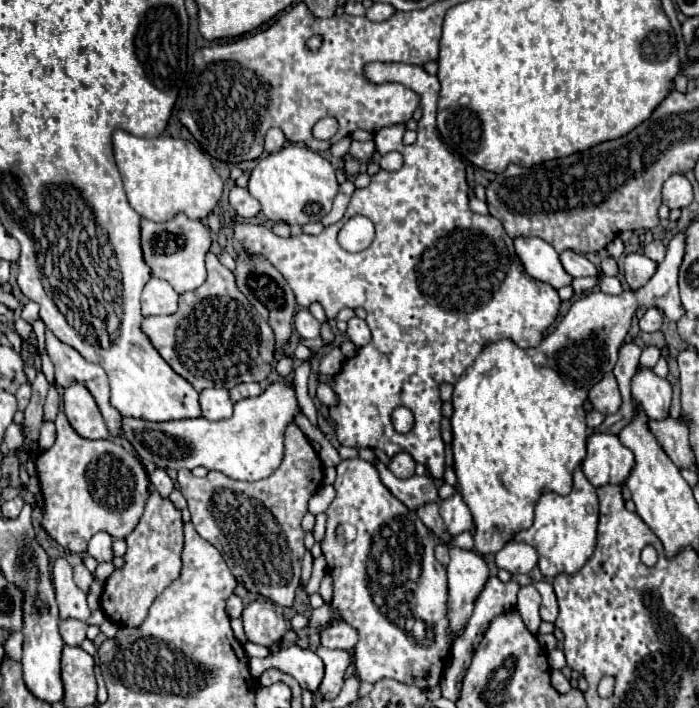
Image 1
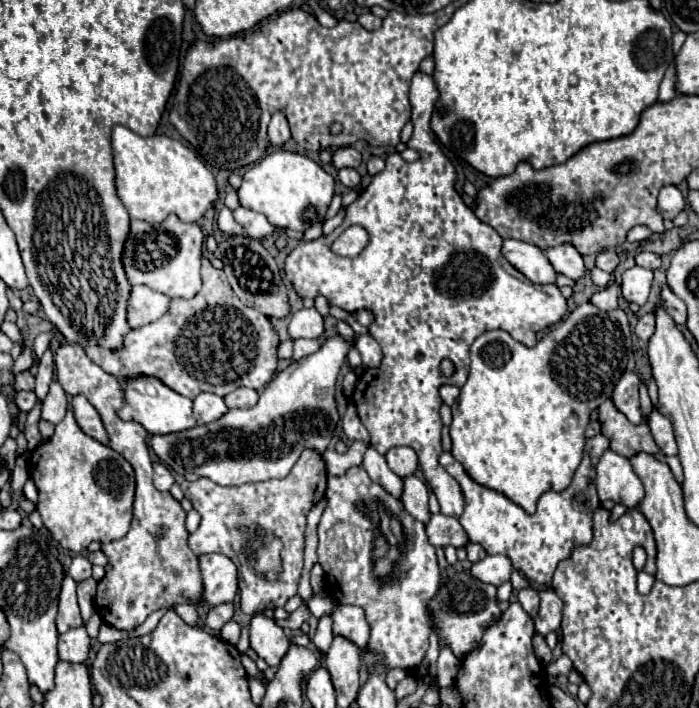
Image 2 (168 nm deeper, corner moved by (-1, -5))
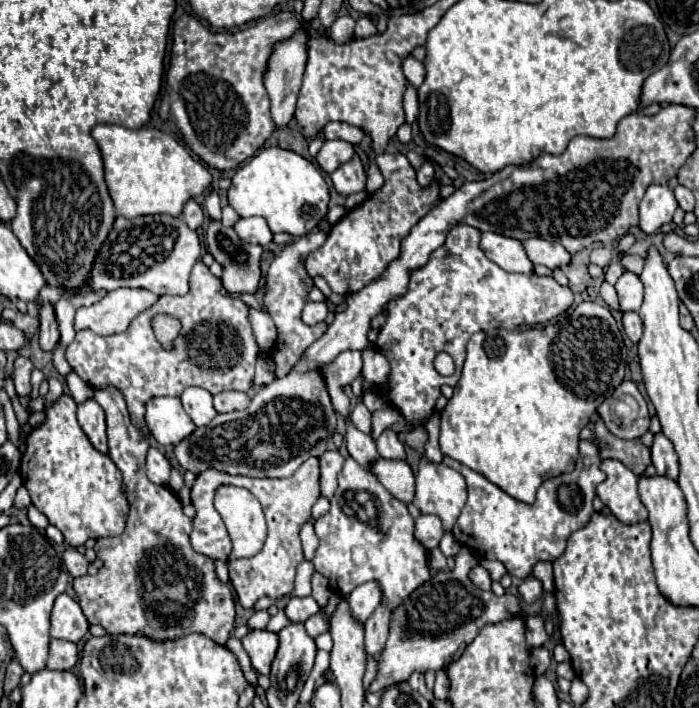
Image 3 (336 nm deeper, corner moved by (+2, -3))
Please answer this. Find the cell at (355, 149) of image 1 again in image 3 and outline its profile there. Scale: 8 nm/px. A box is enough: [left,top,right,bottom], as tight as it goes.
[317,141,355,173]

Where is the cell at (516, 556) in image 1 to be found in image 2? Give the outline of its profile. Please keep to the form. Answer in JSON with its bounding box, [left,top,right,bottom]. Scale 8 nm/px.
[470,555,512,587]

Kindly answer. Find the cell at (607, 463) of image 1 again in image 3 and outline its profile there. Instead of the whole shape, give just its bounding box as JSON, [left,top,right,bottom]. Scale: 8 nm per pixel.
[597,459,647,523]

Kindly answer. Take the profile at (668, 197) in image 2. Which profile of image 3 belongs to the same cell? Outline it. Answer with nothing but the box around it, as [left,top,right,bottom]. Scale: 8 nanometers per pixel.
[639,185,677,235]

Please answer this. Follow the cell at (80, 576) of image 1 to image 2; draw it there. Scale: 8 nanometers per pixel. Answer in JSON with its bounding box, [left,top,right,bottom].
[70,555,92,581]

